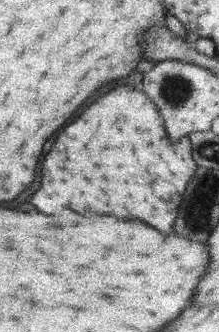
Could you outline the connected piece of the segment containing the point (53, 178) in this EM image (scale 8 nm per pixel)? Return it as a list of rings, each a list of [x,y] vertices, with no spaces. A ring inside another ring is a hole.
[[[124,85],[98,99],[76,123],[68,125],[58,135],[52,153],[48,153],[44,161],[42,187],[32,197],[32,203],[46,215],[64,213],[66,207],[72,207],[86,215],[88,203],[94,203],[102,209],[108,209],[108,213],[114,217],[144,219],[146,223],[152,223],[170,235],[174,231],[184,193],[187,193],[192,178],[196,177],[198,168],[191,136],[184,136],[180,143],[172,143],[166,131],[166,119],[152,97],[132,85]]]

